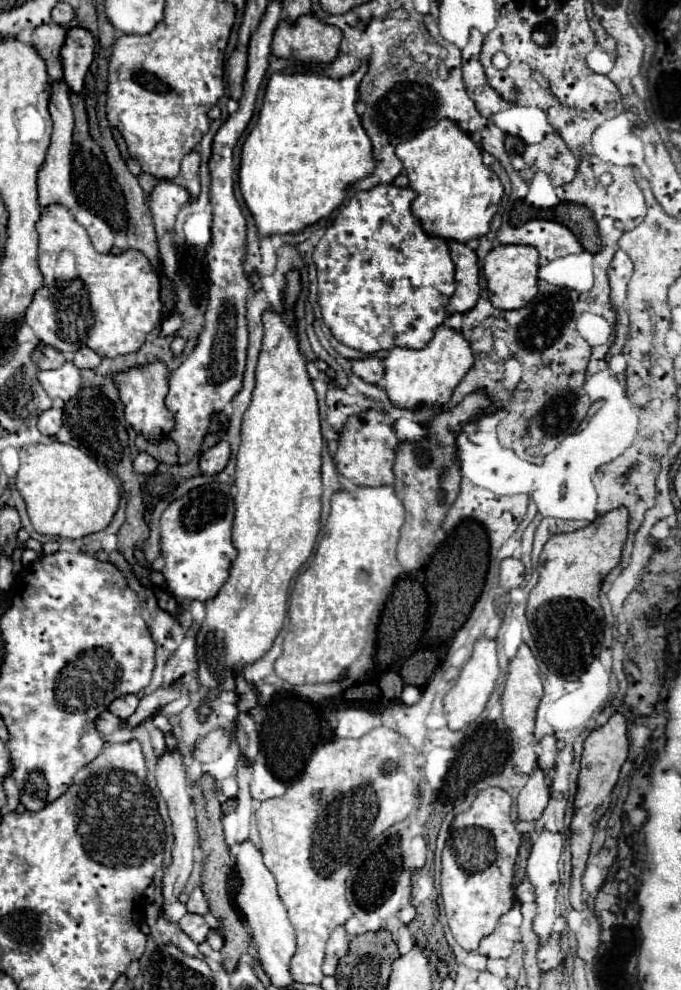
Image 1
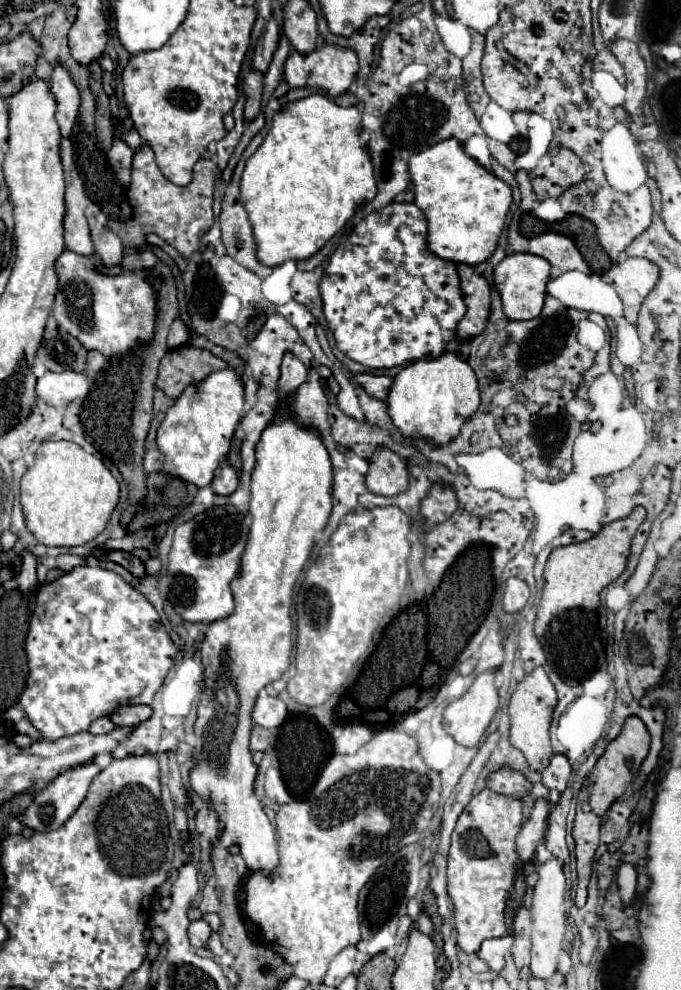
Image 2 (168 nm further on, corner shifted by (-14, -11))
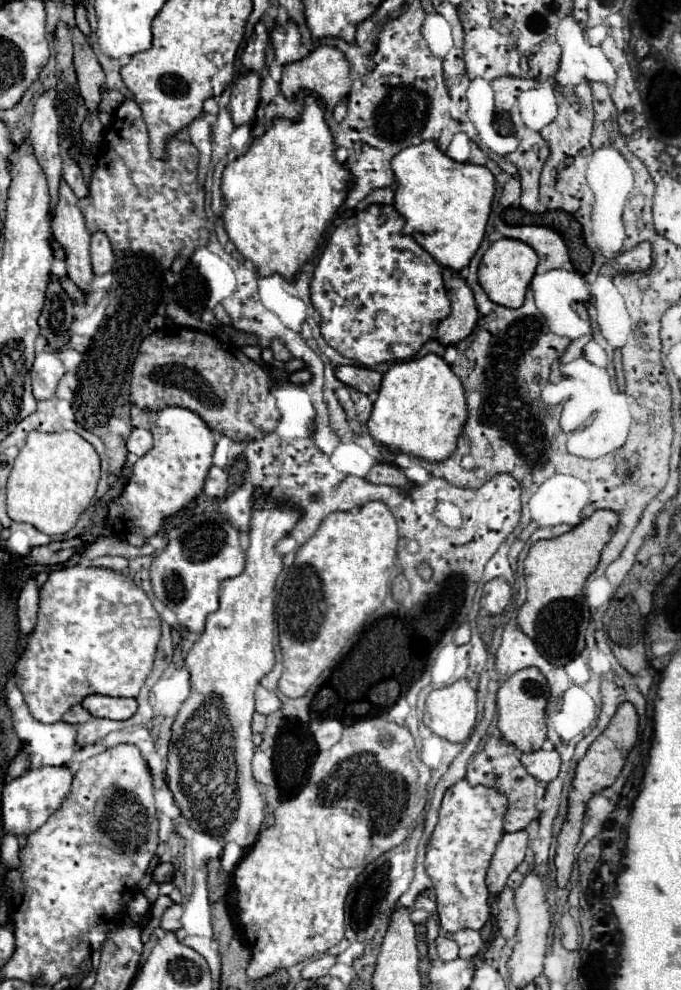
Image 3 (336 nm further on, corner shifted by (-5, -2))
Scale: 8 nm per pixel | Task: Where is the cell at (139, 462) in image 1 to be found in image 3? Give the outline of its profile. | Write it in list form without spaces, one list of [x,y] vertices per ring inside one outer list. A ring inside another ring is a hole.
[[[133,429],[131,431],[131,435],[127,439],[129,453],[135,453],[137,457],[143,457],[151,447],[153,447],[151,431],[147,431],[147,429]]]

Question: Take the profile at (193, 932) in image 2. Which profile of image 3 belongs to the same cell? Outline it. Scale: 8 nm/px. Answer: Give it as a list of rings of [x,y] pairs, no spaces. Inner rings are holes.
[[[173,903],[171,907],[167,907],[165,913],[161,915],[161,927],[165,931],[177,931],[177,929],[181,929],[181,913],[183,913],[183,909],[177,903]]]

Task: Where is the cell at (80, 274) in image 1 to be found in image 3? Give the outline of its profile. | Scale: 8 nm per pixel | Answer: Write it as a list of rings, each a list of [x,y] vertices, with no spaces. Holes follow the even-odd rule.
[[[69,277],[61,279],[61,285],[63,285],[63,289],[69,293],[69,297],[71,297],[73,301],[81,301],[81,299],[85,297],[85,293],[83,293],[75,283],[71,283],[71,279],[69,279]]]

